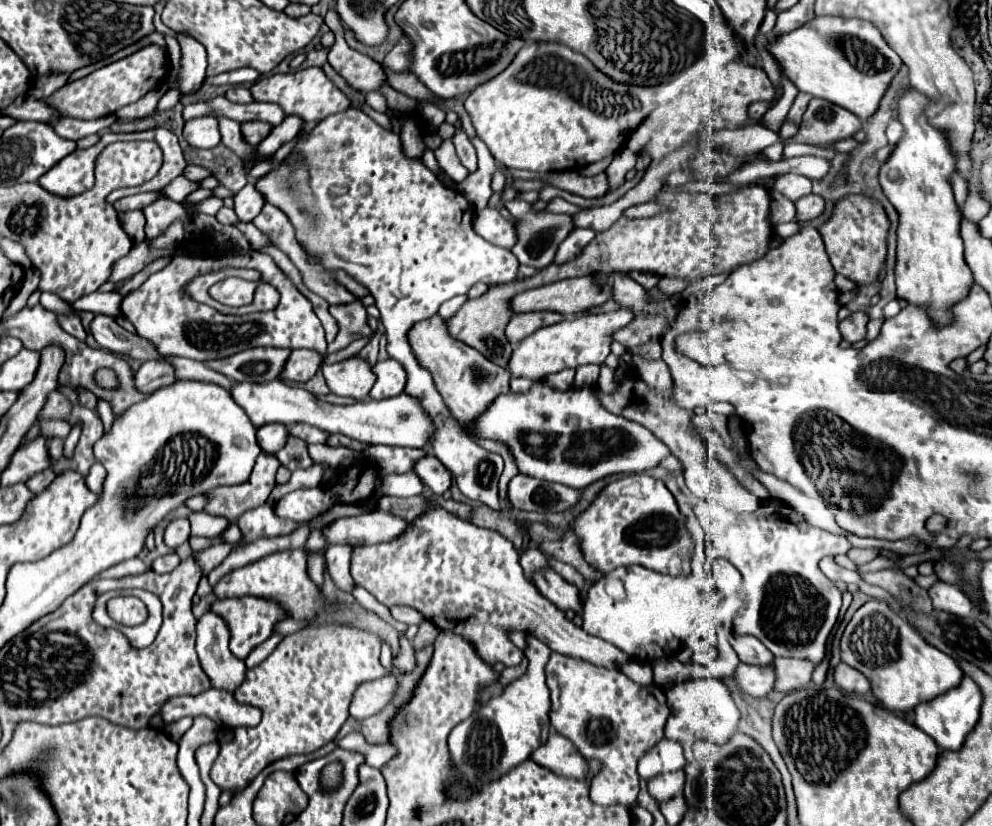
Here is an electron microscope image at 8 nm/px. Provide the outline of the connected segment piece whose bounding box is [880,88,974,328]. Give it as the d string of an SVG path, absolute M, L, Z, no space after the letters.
M912 88L902 96L898 120L904 126L904 140L896 146L888 162L882 164L880 184L886 198L900 214L896 260L898 298L922 306L932 326L944 328L954 322L952 306L970 294L974 278L964 262L964 248L958 232L960 210L948 182L948 176L956 170L956 160L944 132L928 126L924 118L926 104L928 100L922 100L922 94L916 94Z

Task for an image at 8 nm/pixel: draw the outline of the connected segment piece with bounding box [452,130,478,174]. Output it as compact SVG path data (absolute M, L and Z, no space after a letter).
M460 130L454 138L452 138L452 142L454 142L454 146L456 146L456 154L458 154L458 158L460 158L460 162L468 168L468 172L472 174L472 172L476 172L476 150L474 150L474 146L470 144L470 138L466 136L466 132L464 130Z

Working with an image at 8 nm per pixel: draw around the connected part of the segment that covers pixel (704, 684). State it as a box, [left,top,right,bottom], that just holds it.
[664,678,740,750]

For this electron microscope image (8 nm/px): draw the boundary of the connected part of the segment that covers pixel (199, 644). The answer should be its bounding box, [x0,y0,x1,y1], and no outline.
[196,612,246,692]

